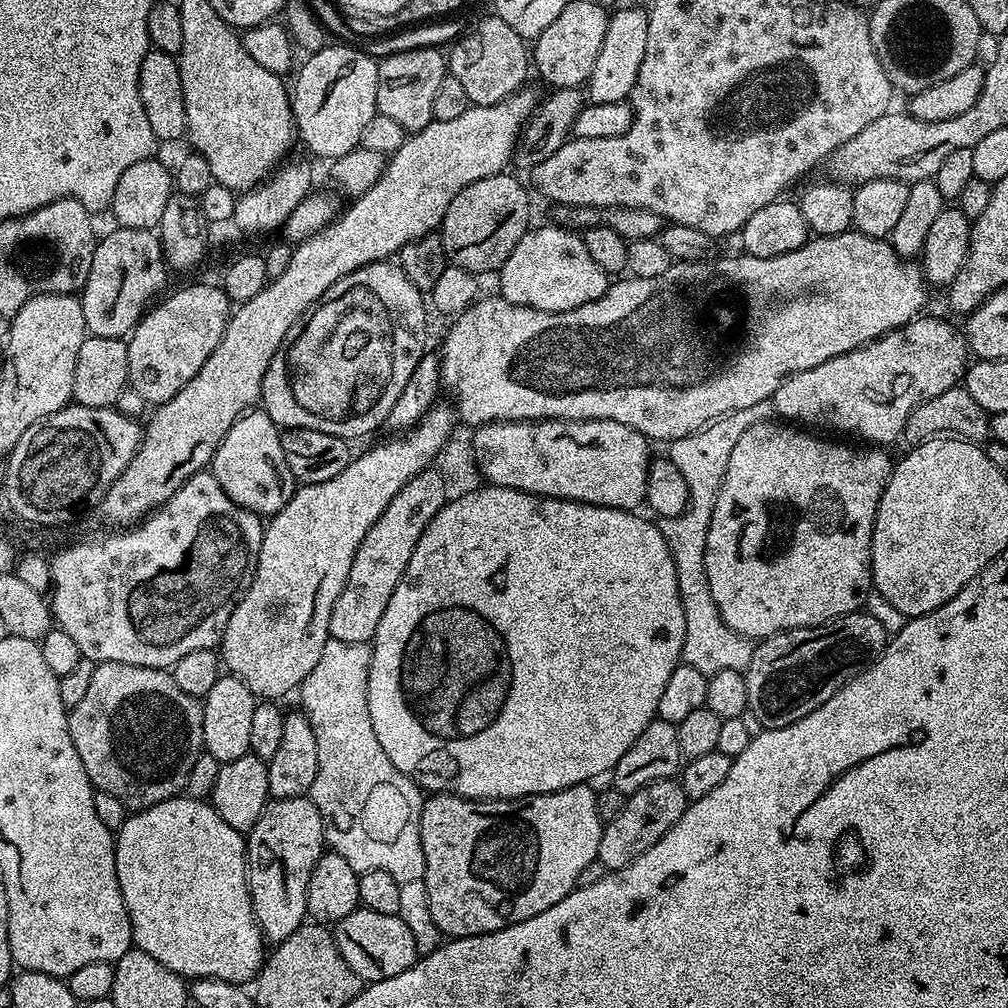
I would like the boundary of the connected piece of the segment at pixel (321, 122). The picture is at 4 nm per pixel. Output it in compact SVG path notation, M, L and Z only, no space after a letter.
M332 42L320 51L309 55L304 65L299 65L295 73L296 85L291 85L292 116L296 119L296 131L299 143L305 144L316 156L325 162L342 158L342 154L350 154L350 150L360 147L362 130L366 130L370 118L378 115L376 99L378 98L378 63L367 56L359 47L347 48L344 42Z

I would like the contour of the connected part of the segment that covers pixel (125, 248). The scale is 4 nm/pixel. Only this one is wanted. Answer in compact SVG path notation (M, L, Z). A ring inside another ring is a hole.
M119 226L113 229L109 236L99 237L96 249L92 251L92 260L86 265L82 291L78 296L85 329L102 338L124 338L131 333L141 316L161 295L160 287L166 273L164 253L160 251L160 238L155 231Z

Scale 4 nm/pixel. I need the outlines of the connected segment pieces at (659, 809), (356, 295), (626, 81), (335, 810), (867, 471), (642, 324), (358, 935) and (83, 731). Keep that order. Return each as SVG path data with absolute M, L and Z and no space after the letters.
M675 779L655 780L653 784L631 793L625 799L622 810L618 810L618 814L604 824L596 859L602 861L609 870L626 867L634 862L634 858L638 858L638 854L650 850L650 846L654 846L654 842L658 842L658 838L662 838L666 830L678 822L678 818L682 818L689 803L687 794Z
M377 262L355 268L350 274L346 274L341 280L334 282L334 286L330 286L330 290L326 290L326 294L322 294L322 298L316 300L310 311L297 324L290 326L290 330L286 330L286 338L282 338L282 342L264 375L263 411L267 412L268 417L284 430L309 428L345 438L364 436L367 432L374 431L379 424L383 425L387 421L394 402L398 402L398 394L402 394L406 382L410 382L410 374L414 374L414 366L418 366L418 362L424 357L426 351L424 335L428 332L428 316L424 313L424 304L426 308L425 297L395 263Z
M620 8L608 18L606 42L594 62L594 70L586 85L586 96L591 103L625 102L636 88L638 70L642 66L642 54L646 50L648 13L640 8Z
M330 638L326 642L326 646L322 646L322 654L318 657L314 670L310 670L310 674L306 674L304 683L298 689L298 697L300 696L301 702L304 703L302 711L307 716L310 726L314 730L314 738L318 742L318 774L314 774L314 786L310 798L314 802L314 806L318 806L324 819L324 838L331 851L342 854L342 858L346 858L346 862L350 862L350 866L357 874L366 870L386 870L386 874L394 874L394 878L401 885L424 878L426 858L424 857L424 847L420 841L420 811L424 809L425 797L422 795L420 785L412 777L402 774L402 770L398 770L398 766L394 766L394 762L390 762L390 758L386 758L386 750L382 750L382 742L378 742L378 734L374 734L374 722L370 722L370 706L368 705L368 675L371 665L371 643L338 642Z
M763 422L750 426L742 438L734 445L734 451L730 454L730 466L726 466L726 474L722 486L718 490L718 498L714 502L714 514L710 518L710 534L706 534L706 578L710 586L710 594L714 594L714 602L722 614L722 618L728 626L736 632L749 638L767 638L776 636L779 632L787 632L790 628L818 628L822 624L837 620L840 616L848 616L851 612L859 612L865 607L866 601L873 591L872 583L872 531L876 525L876 511L880 505L882 494L886 490L888 480L892 477L894 467L893 457L888 457L883 447L880 446L860 446L864 448L851 448L848 444L839 444L836 440L823 440L820 436L815 436L815 431L805 430L800 426L793 426L788 422Z
M849 230L838 234L837 236L816 236L809 239L807 244L803 244L798 250L794 250L790 254L782 254L778 258L754 258L747 254L739 254L740 256L724 256L721 260L717 258L709 258L707 260L681 260L674 262L666 270L666 274L658 274L658 278L638 278L632 276L628 280L620 280L609 283L608 289L602 294L602 298L598 298L594 302L586 302L582 306L578 306L574 310L566 310L565 312L547 312L546 310L538 310L537 308L527 308L526 306L518 306L511 304L509 300L503 298L495 298L496 300L477 299L471 306L459 316L451 321L452 324L448 328L448 333L444 336L444 345L438 348L438 371L443 387L452 391L452 396L456 399L454 403L454 412L464 424L472 424L471 426L481 426L484 424L495 424L497 422L509 422L515 420L613 420L614 422L622 422L626 426L630 426L634 430L638 430L644 436L648 437L649 441L669 440L675 442L678 439L686 439L690 435L694 435L699 430L707 427L713 420L719 419L730 412L742 410L743 407L752 406L755 403L762 402L763 399L773 399L778 390L778 386L782 386L782 382L788 377L793 376L795 372L802 370L810 370L814 366L818 366L822 362L826 362L835 356L841 356L847 352L852 352L855 348L862 348L866 344L871 344L873 340L880 339L885 332L890 332L894 328L903 328L917 316L925 311L924 303L928 300L928 292L924 289L926 285L926 277L919 263L913 262L911 259L902 258L895 252L891 243L887 239L879 240L878 238L870 238L863 236L861 232Z
M361 906L337 922L334 926L334 935L342 958L346 958L350 970L354 970L354 974L358 974L364 982L394 978L394 974L402 974L402 970L410 970L410 966L418 959L414 934L410 934L410 926L406 926L406 922L399 915L374 914L374 910Z
M106 662L96 665L82 702L70 709L68 729L93 789L114 794L129 810L139 810L166 802L187 789L190 770L194 770L194 762L198 762L204 752L203 713L201 701L186 694L186 690L180 690L171 671L130 666L126 662Z

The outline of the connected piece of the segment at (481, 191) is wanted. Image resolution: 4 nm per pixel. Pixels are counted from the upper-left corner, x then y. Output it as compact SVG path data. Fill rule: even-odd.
M503 172L479 179L456 194L447 207L438 232L449 263L475 276L499 271L530 224L530 204L525 191L525 185L517 182L515 175Z

